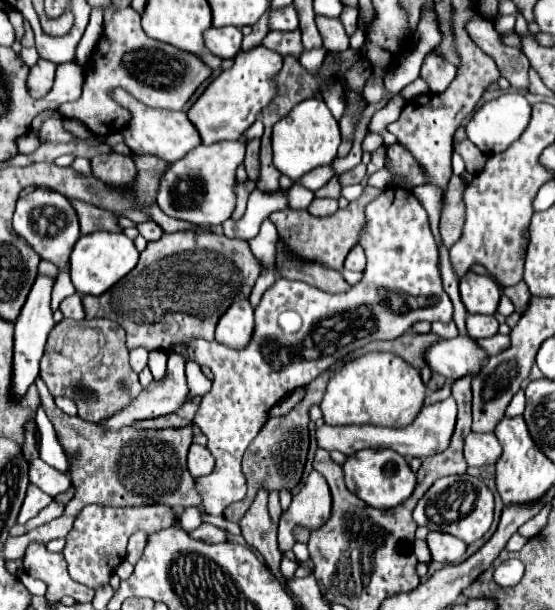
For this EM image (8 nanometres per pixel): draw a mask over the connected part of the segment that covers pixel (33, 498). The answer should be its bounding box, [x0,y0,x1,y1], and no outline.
[18,484,54,524]

